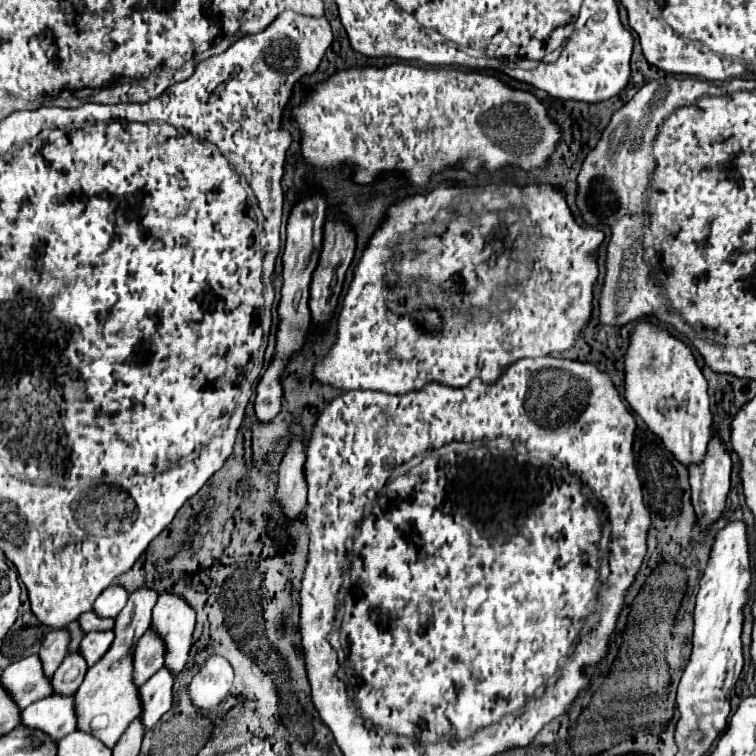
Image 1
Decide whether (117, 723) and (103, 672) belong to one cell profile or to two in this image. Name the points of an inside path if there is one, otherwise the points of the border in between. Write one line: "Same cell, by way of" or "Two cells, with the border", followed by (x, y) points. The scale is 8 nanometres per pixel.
Same cell, by way of (110, 700)

